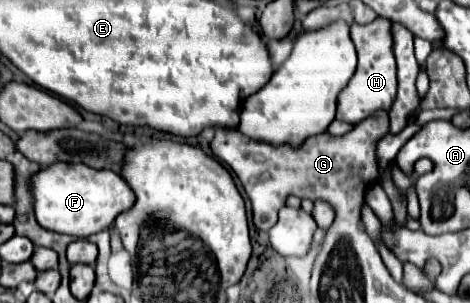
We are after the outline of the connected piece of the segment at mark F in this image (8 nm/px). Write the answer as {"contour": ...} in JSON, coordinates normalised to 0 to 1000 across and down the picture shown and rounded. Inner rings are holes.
{"contour":[[[113,538],[91,551],[66,597],[74,644],[74,710],[87,749],[185,789],[211,762],[228,762],[245,716],[287,670],[287,637],[270,597],[232,558],[194,558],[177,538]]]}

